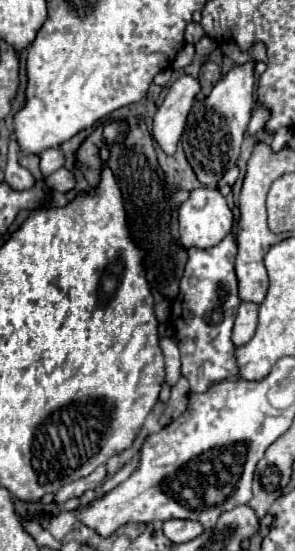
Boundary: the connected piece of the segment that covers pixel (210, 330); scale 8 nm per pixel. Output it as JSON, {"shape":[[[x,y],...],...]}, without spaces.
{"shape":[[[231,233],[215,247],[209,247],[209,249],[191,247],[189,249],[189,261],[185,267],[185,275],[181,279],[181,291],[173,303],[175,319],[171,319],[171,325],[175,331],[173,337],[177,337],[177,345],[181,351],[181,363],[183,363],[181,373],[189,379],[193,393],[203,393],[213,383],[239,375],[239,365],[235,359],[235,347],[231,343],[231,329],[233,329],[237,307],[241,303],[239,295],[237,295],[235,255],[237,255],[237,243],[235,243],[235,237]]]}

